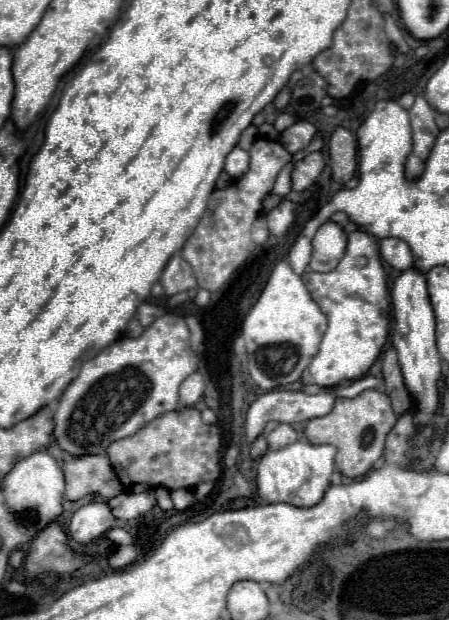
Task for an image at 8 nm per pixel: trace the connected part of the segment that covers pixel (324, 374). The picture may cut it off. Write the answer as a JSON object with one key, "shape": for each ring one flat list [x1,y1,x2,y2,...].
{"shape":[[364,230,350,232,348,248,340,264,326,274,304,272,302,280,308,286,310,296,328,318,328,328,320,342,320,350,302,374,302,384,336,386,342,380,356,380,382,352,390,324,390,296,378,242]]}

